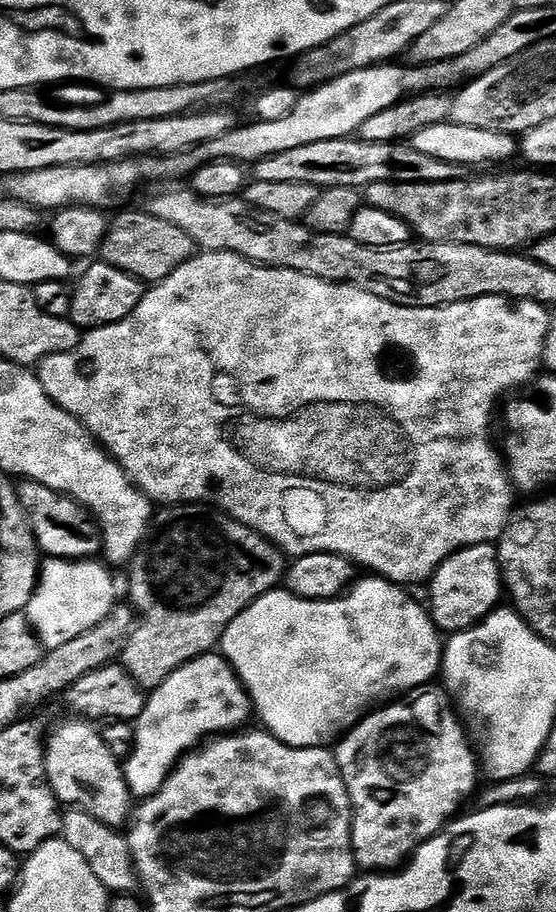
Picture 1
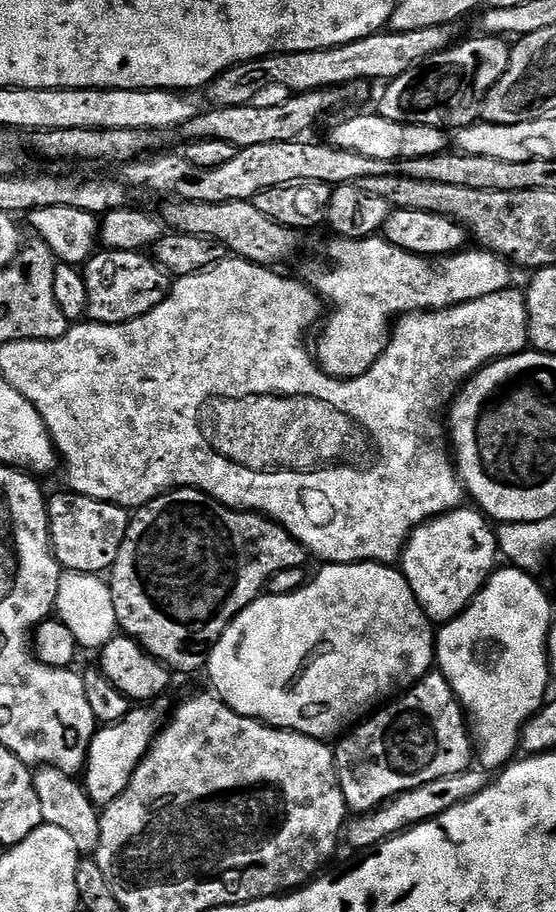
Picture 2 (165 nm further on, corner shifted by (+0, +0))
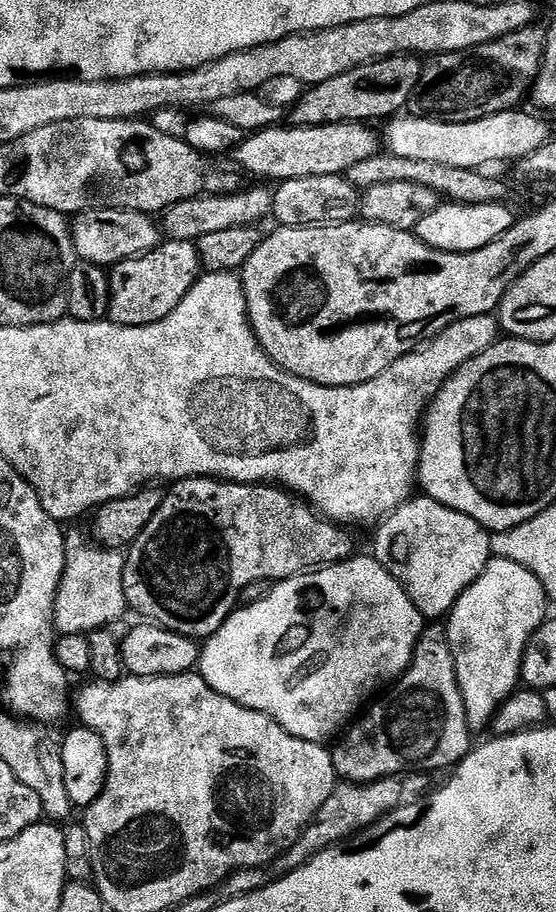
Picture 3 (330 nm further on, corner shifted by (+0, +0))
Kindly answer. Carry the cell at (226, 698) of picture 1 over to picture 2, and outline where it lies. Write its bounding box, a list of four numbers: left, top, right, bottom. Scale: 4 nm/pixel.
[82,706,162,806]

